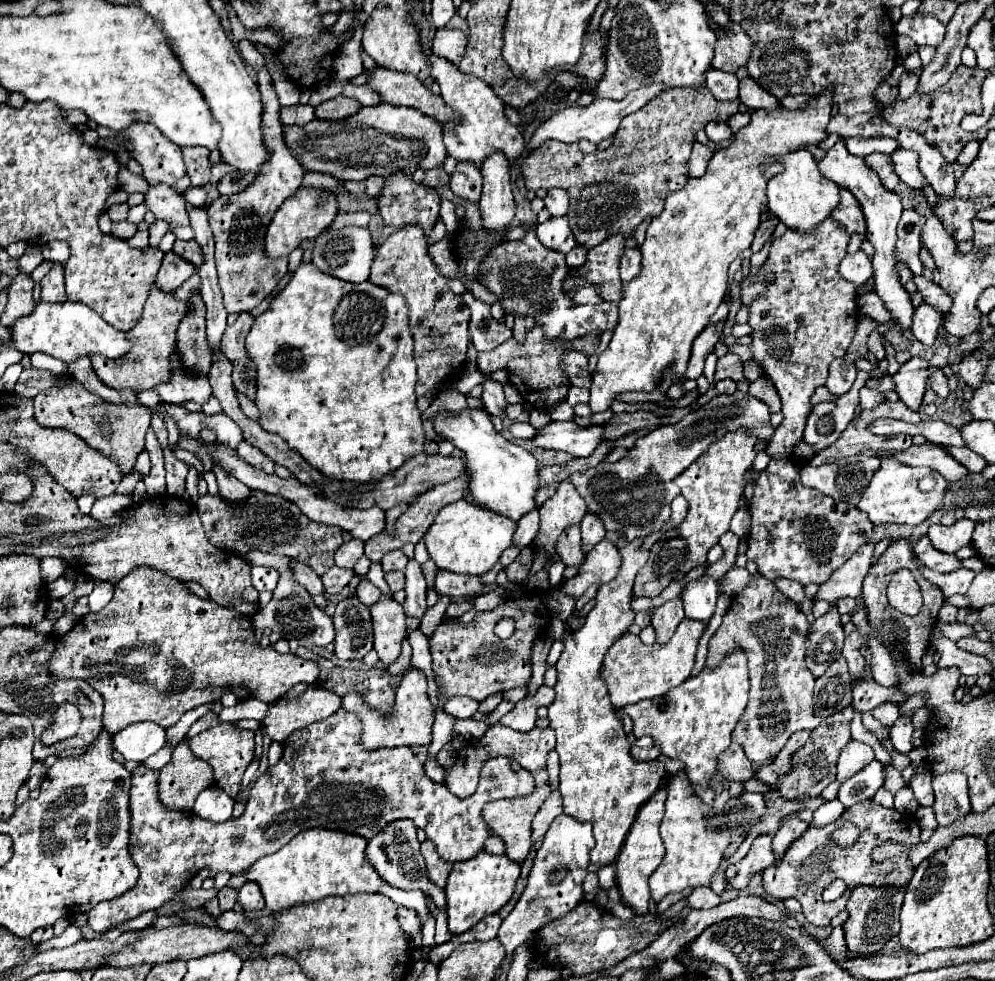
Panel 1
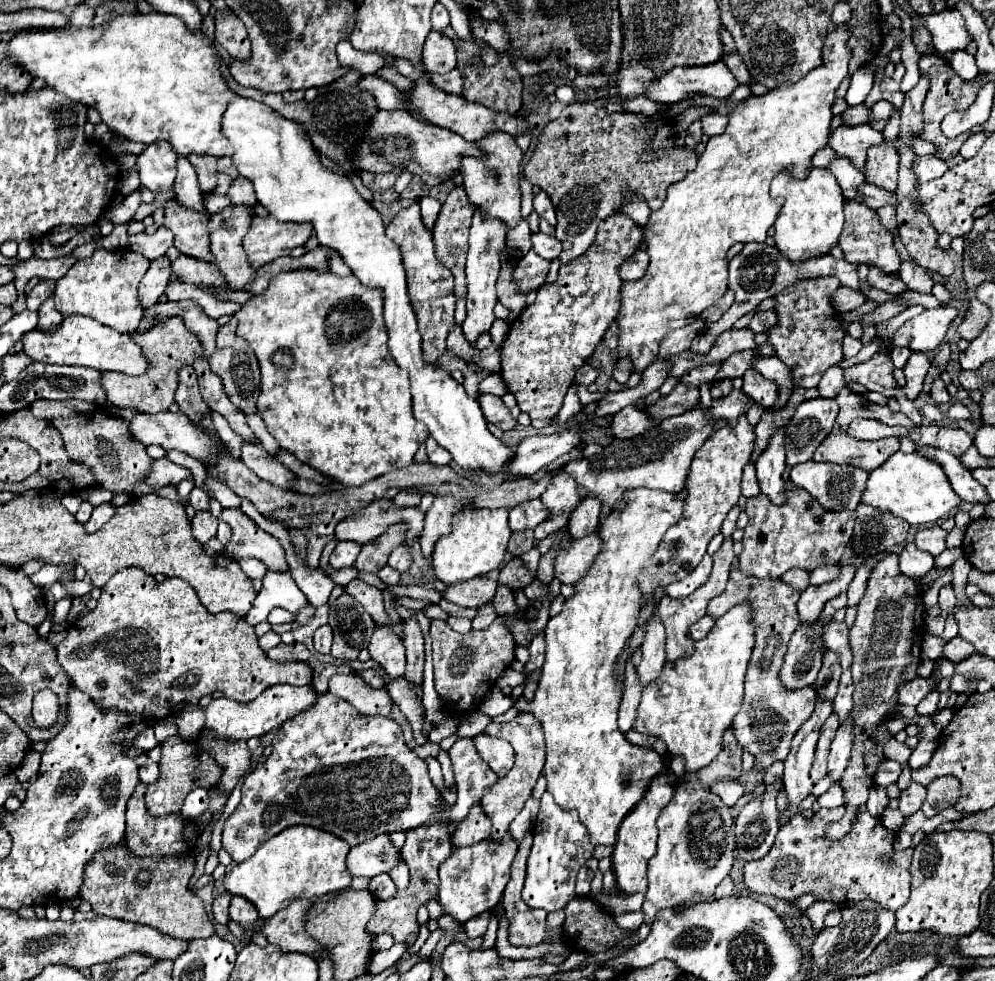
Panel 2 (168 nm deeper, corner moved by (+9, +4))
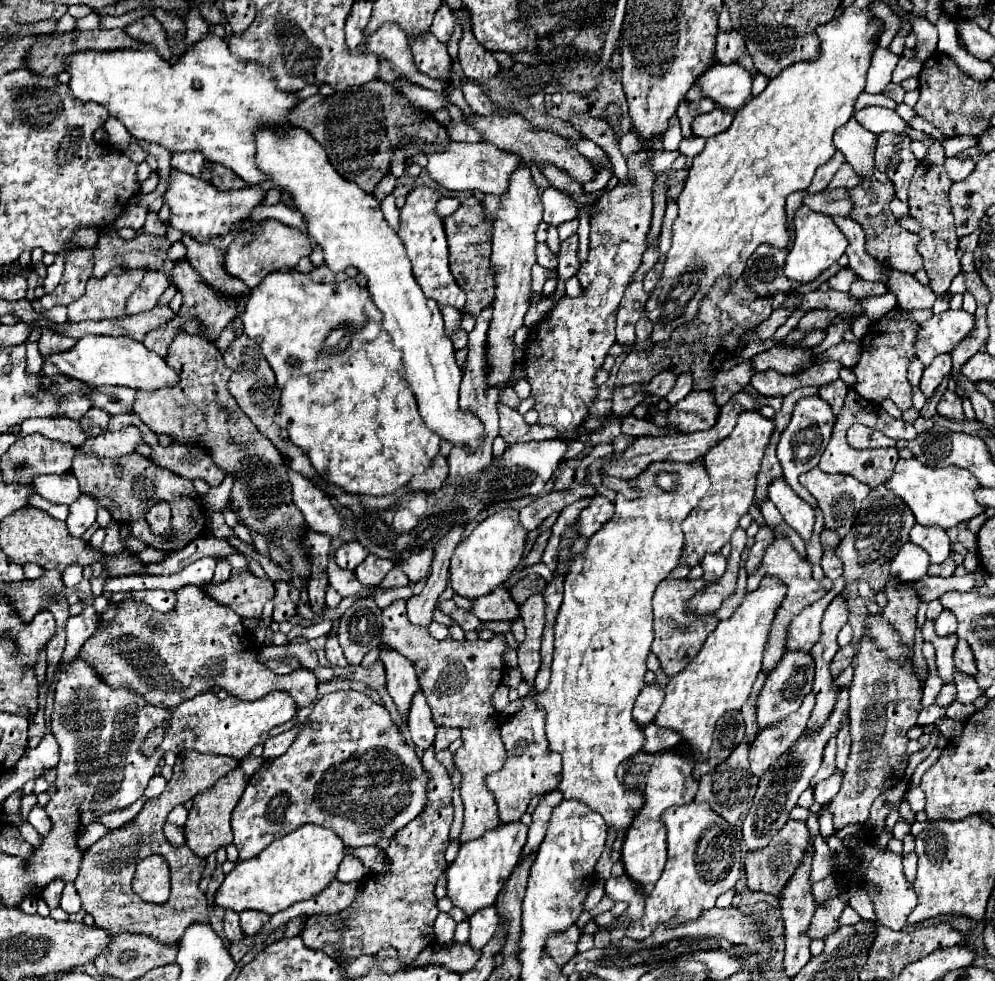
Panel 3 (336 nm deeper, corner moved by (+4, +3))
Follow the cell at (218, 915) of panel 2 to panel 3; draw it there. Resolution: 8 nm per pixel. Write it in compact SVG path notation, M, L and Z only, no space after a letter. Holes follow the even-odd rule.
M225 910L223 930L225 930L225 936L227 936L231 942L239 942L239 940L243 938L243 932L241 932L241 928L239 928L239 914L237 914L237 912Z

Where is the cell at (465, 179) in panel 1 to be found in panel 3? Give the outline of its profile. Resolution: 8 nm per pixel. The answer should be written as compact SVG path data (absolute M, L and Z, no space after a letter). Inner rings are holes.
M463 198L461 206L447 218L445 222L445 234L449 244L449 266L453 278L459 282L459 286L467 294L467 302L463 306L463 312L469 312L477 316L487 304L493 302L495 292L495 272L491 272L491 246L487 240L487 224L483 224L483 212L479 212L479 200L477 198ZM485 246L485 250L483 250Z

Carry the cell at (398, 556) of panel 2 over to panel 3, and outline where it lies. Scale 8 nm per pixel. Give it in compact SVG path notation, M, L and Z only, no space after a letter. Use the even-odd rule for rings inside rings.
M423 548L409 558L402 560L399 567L409 576L411 582L419 582L429 574L431 568L431 548Z

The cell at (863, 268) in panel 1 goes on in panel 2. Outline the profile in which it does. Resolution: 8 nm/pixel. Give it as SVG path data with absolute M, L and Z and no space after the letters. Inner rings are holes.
M748 243L744 245L744 249L730 261L730 283L728 287L736 293L736 301L734 305L720 317L720 321L716 323L710 323L704 327L704 331L692 341L690 345L690 351L692 353L698 353L698 355L706 355L714 341L718 339L720 333L732 329L732 325L748 311L756 309L764 299L768 297L776 297L780 291L784 291L786 287L798 283L798 281L804 281L804 279L816 279L816 277L824 277L824 275L834 275L840 279L842 285L850 287L850 289L856 289L858 293L862 293L860 289L860 279L858 279L858 271L856 271L856 265L848 263L848 261L838 261L834 259L832 255L826 255L826 257L820 257L820 259L808 259L800 265L792 265L786 257L782 257L782 253L772 247L772 245L766 245L766 243Z

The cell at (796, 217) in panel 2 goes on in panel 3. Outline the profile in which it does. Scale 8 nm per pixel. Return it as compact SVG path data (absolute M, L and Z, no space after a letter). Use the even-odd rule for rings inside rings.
M799 206L793 218L795 224L795 242L789 250L787 262L785 262L785 276L789 280L797 280L797 282L813 282L823 270L827 270L831 264L835 264L839 260L839 256L845 252L847 248L847 238L845 234L837 228L837 224L833 222L831 216L825 216L821 212L815 212L807 206Z

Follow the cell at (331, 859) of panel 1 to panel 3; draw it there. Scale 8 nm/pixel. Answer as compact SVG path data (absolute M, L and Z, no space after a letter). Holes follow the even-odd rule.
M315 824L301 826L275 840L255 858L237 862L235 868L225 876L225 882L219 886L215 904L225 910L261 910L273 916L299 900L309 900L321 894L335 880L343 858L345 846L335 832L319 828Z

